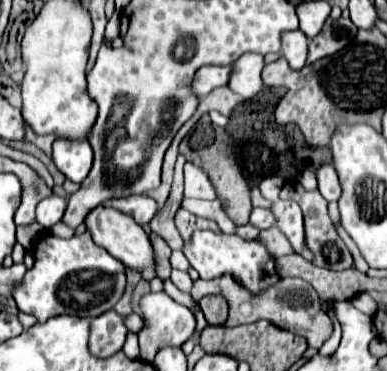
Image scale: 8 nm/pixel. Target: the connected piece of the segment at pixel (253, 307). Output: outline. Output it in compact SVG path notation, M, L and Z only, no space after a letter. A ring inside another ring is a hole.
M280 277L278 285L266 289L254 297L250 291L236 285L236 291L224 295L230 305L230 315L222 325L240 325L240 323L254 323L258 319L266 319L272 325L286 329L290 333L298 333L308 339L308 345L322 345L332 335L332 321L326 313L320 311L320 299L310 283L296 277Z

